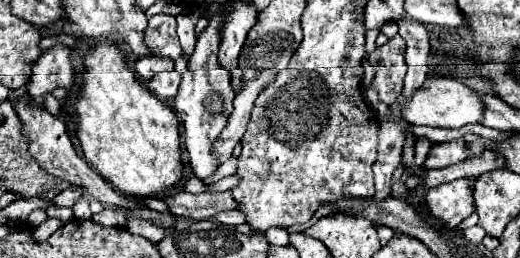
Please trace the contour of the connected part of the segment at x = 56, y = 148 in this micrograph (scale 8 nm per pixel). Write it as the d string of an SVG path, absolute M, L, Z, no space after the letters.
M27 97L21 99L21 103L17 105L17 115L21 117L25 129L23 133L27 135L27 141L29 141L29 153L37 159L37 163L51 175L59 177L59 179L65 179L69 181L71 185L77 185L77 187L83 187L89 191L89 195L93 195L99 203L103 205L113 205L113 207L119 207L119 209L125 209L125 211L131 211L131 213L137 213L137 217L145 219L145 221L153 221L153 225L157 227L163 227L163 229L173 229L175 227L175 215L171 215L171 211L151 211L147 209L143 203L137 203L133 199L127 199L125 195L117 193L103 177L99 177L89 165L87 161L77 155L69 135L67 135L67 129L65 129L65 123L59 119L59 117L53 117L49 111L45 111L43 107L29 107L29 101Z

